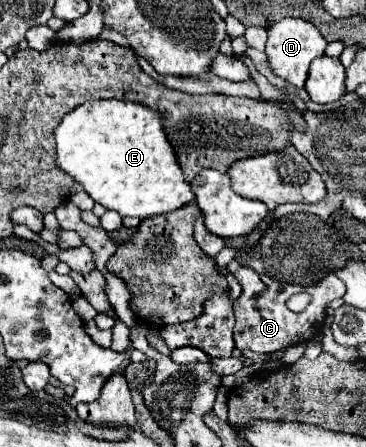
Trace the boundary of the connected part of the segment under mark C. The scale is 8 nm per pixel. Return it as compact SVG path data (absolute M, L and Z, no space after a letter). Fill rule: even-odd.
M241 267L233 277L241 285L241 295L233 303L233 313L235 313L233 339L235 339L235 347L241 349L241 351L249 349L249 351L255 351L255 353L275 353L275 351L291 347L295 343L303 343L303 341L313 339L315 333L319 335L321 329L323 329L327 303L345 295L345 285L343 285L343 281L339 281L339 277L335 277L335 273L329 273L319 283L305 285L305 287L275 281L267 275L255 273L249 267ZM301 291L311 295L311 303L305 311L293 313L291 309L287 309L285 301L293 293L301 293Z

